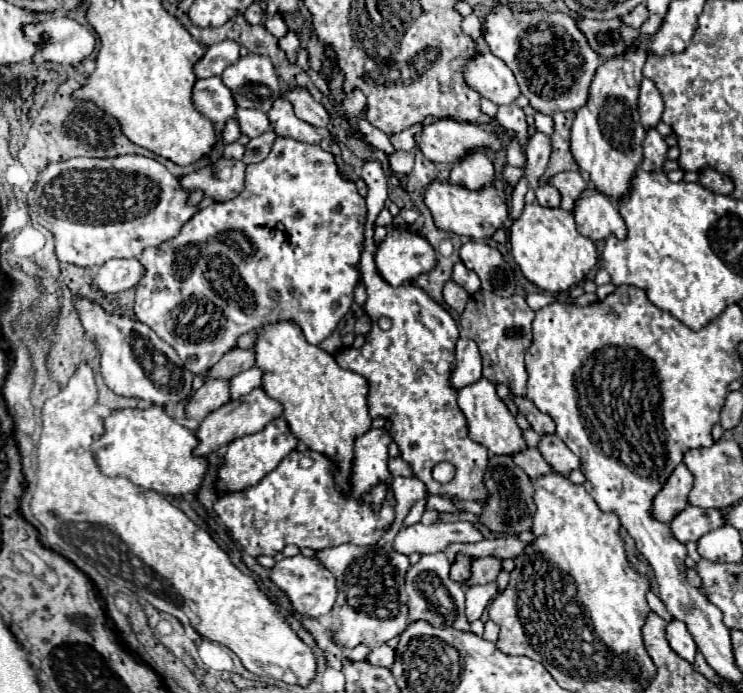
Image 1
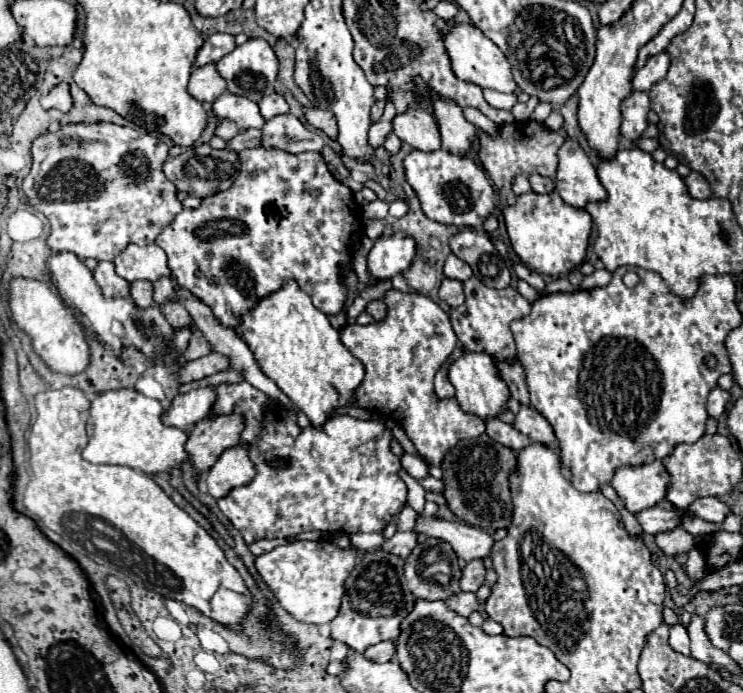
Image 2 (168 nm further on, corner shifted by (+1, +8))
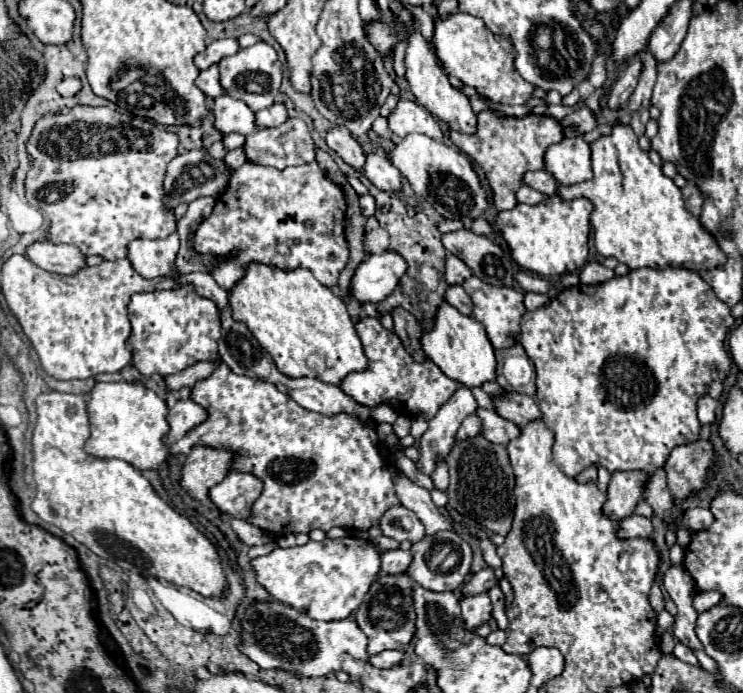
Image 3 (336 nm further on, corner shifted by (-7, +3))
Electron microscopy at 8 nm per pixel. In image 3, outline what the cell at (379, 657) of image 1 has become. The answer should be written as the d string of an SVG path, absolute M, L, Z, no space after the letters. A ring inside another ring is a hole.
M382 651L378 655L372 655L370 663L378 669L390 669L390 667L396 667L402 661L402 657L404 657L402 651Z

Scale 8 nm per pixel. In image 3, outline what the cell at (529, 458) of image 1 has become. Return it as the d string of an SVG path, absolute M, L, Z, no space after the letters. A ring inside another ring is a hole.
M478 407L478 409L476 409L476 415L478 415L480 421L482 421L482 435L484 435L488 441L492 441L492 443L506 445L508 441L512 441L512 439L516 439L516 437L520 435L520 427L514 425L512 421L502 419L496 411Z

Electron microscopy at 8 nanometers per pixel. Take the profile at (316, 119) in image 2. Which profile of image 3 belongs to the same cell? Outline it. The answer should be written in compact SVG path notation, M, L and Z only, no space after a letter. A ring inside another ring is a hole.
M334 127L332 131L328 131L326 143L332 151L336 151L342 157L342 161L352 165L356 171L362 171L366 157L362 157L360 143L350 137L350 131L346 127Z

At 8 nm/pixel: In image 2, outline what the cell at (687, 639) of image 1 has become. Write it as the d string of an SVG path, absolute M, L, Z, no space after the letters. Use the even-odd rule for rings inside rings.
M678 622L670 628L670 646L684 656L690 654L690 638L686 636L686 626L682 622Z

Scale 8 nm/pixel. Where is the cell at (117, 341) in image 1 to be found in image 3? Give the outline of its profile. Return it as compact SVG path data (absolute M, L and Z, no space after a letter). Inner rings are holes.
M42 239L28 245L26 257L42 269L62 273L62 275L72 275L86 265L84 255L78 251L78 247L54 245L50 239Z

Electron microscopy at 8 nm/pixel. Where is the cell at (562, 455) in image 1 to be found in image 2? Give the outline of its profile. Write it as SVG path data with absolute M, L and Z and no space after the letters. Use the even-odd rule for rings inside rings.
M522 406L522 410L516 414L514 428L518 428L522 434L526 434L536 444L558 448L558 440L554 440L554 430L550 428L550 424L546 424L546 418L530 406Z

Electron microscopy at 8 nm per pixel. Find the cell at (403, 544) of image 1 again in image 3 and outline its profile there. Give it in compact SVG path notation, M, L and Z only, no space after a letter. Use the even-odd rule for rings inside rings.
M394 549L394 551L384 551L382 553L382 573L404 573L408 565L412 563L412 553Z

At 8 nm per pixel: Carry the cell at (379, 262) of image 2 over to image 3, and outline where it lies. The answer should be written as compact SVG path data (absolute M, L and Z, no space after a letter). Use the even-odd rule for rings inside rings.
M392 251L370 255L362 261L350 283L350 297L360 303L378 303L384 301L398 279L406 273L406 261Z

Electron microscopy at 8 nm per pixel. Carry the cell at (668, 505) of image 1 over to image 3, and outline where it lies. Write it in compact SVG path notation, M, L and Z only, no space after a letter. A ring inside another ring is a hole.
M618 471L612 473L612 479L608 483L608 499L602 507L602 513L606 517L624 519L634 513L634 507L638 501L642 501L642 491L648 481L648 473L644 471Z

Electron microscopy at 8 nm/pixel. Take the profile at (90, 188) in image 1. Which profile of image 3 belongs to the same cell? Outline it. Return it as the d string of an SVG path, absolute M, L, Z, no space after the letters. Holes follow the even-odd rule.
M74 105L66 113L48 113L46 117L40 117L32 129L32 135L28 139L28 155L32 159L32 167L26 175L26 197L32 205L38 205L46 217L50 219L50 241L54 243L72 243L76 245L82 255L100 255L108 261L114 259L124 259L126 257L126 247L134 239L164 239L170 233L176 231L176 219L172 211L164 211L162 197L164 197L164 173L168 161L172 161L178 155L178 135L172 131L166 131L162 125L150 121L150 119L140 119L132 117L130 113L120 113L110 107L90 107L90 105Z

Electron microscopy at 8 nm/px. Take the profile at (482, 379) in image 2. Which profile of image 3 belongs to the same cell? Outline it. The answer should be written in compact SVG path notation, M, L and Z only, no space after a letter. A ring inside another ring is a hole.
M442 301L436 315L432 329L422 331L420 335L422 349L428 359L432 359L446 377L468 385L468 387L480 387L484 381L494 381L496 379L496 359L494 359L494 347L490 345L486 331L482 325L468 315L462 315L456 307L450 303Z

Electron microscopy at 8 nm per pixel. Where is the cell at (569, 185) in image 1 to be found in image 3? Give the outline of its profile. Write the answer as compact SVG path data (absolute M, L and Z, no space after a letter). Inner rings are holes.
M492 109L478 113L476 133L466 135L450 129L450 141L464 151L476 165L482 167L488 185L492 189L492 201L498 211L516 207L516 191L526 171L544 169L544 151L564 139L562 125L548 115L526 115L526 117L498 117Z

